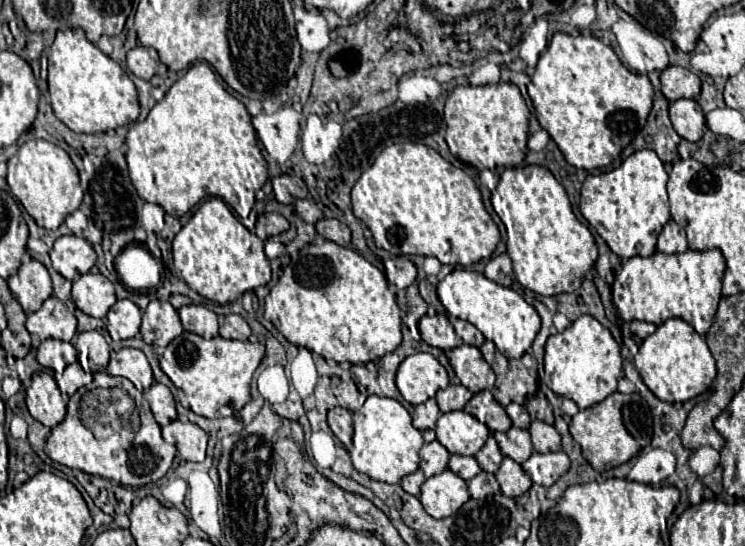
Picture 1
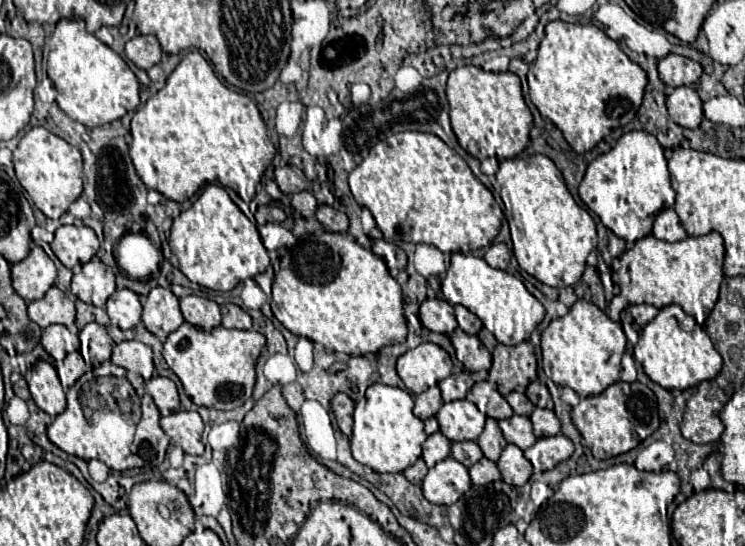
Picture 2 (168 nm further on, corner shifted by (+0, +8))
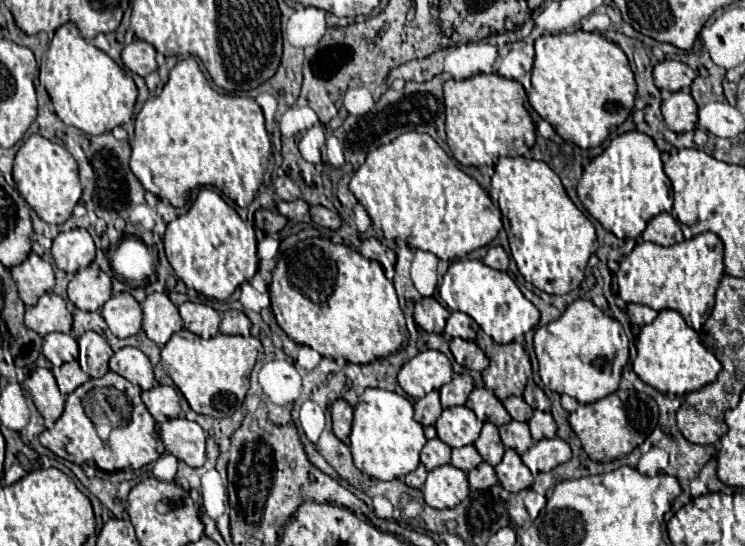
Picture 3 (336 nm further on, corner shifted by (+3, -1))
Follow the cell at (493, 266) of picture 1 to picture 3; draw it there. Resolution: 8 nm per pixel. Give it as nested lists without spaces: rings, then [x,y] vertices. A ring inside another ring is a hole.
[[[501,246],[489,248],[483,262],[493,270],[507,270],[507,266],[509,266],[509,258],[507,258],[507,254],[505,254],[505,250]]]

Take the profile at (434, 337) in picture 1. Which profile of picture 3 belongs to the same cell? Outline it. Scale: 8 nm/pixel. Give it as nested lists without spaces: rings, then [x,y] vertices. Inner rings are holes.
[[[421,298],[415,304],[415,322],[425,330],[425,332],[435,332],[441,334],[449,316],[449,310],[441,306],[435,298]]]

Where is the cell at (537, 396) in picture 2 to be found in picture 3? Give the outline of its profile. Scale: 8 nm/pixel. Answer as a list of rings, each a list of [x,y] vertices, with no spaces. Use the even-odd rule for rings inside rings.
[[[532,382],[527,384],[523,398],[527,402],[527,404],[529,404],[535,410],[550,410],[551,401],[549,400],[545,392]]]

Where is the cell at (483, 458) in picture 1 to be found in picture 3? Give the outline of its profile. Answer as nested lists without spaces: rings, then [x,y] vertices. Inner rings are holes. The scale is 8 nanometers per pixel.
[[[485,424],[483,430],[481,430],[481,436],[477,438],[475,442],[475,448],[477,452],[481,454],[481,458],[491,464],[491,466],[497,466],[505,454],[505,446],[499,438],[499,432],[497,432],[497,426],[495,424]]]

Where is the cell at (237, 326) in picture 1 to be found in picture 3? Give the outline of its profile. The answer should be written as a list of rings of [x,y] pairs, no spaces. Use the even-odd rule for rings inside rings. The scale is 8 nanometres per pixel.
[[[229,310],[229,312],[225,312],[223,322],[221,322],[221,328],[219,328],[219,330],[221,330],[223,334],[239,334],[239,336],[249,336],[251,322],[249,322],[249,318],[247,318],[243,312]]]

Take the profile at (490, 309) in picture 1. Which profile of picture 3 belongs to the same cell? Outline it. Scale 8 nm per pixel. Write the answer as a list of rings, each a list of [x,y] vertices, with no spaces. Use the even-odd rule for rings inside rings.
[[[479,260],[453,262],[443,276],[439,296],[449,310],[469,314],[497,344],[511,344],[515,336],[533,330],[539,322],[539,310],[521,294],[517,284],[505,272],[493,270]]]

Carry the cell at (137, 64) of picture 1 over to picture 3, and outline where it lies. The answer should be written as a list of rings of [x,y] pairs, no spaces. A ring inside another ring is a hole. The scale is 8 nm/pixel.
[[[135,40],[129,46],[125,46],[125,50],[121,52],[121,60],[123,60],[125,68],[129,68],[131,72],[135,72],[143,78],[157,70],[155,48],[143,40]]]

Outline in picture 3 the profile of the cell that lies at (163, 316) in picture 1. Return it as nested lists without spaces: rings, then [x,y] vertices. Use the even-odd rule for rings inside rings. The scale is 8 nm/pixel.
[[[149,294],[145,298],[143,306],[143,330],[145,334],[163,348],[167,340],[183,328],[181,316],[177,312],[177,306],[169,300],[167,294]]]

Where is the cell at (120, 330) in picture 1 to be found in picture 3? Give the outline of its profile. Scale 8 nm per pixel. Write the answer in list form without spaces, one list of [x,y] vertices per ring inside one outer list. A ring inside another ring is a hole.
[[[131,294],[111,296],[101,314],[117,338],[129,338],[141,330],[141,306]]]

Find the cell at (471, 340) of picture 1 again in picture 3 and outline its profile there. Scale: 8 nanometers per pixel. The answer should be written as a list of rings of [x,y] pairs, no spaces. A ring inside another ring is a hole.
[[[451,312],[449,320],[447,320],[447,326],[445,326],[445,332],[453,338],[475,340],[477,332],[479,332],[479,326],[471,316],[467,316],[463,312]]]

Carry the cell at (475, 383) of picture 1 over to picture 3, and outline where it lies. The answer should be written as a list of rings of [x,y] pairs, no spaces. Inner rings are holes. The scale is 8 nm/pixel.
[[[453,338],[449,342],[449,346],[451,346],[451,352],[453,352],[455,362],[459,366],[463,366],[467,370],[477,370],[477,372],[483,372],[489,366],[487,356],[483,354],[483,350],[475,342]]]

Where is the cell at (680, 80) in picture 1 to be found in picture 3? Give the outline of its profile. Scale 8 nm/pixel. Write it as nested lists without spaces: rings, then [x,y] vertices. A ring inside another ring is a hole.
[[[663,60],[653,68],[653,80],[659,90],[667,92],[679,92],[683,88],[689,88],[695,80],[695,72],[691,66],[675,60]]]

